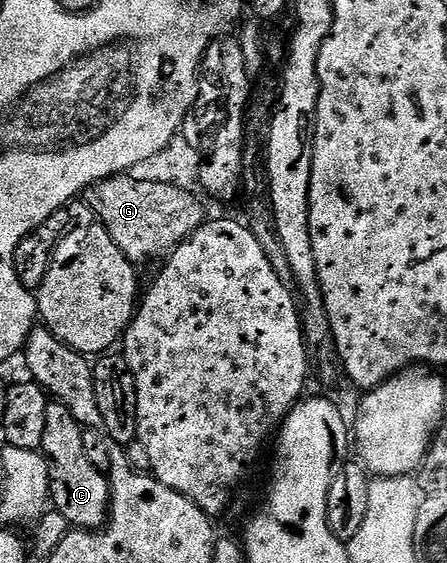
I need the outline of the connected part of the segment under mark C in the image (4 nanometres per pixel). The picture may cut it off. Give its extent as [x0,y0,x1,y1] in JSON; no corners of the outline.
[41,402,109,529]

